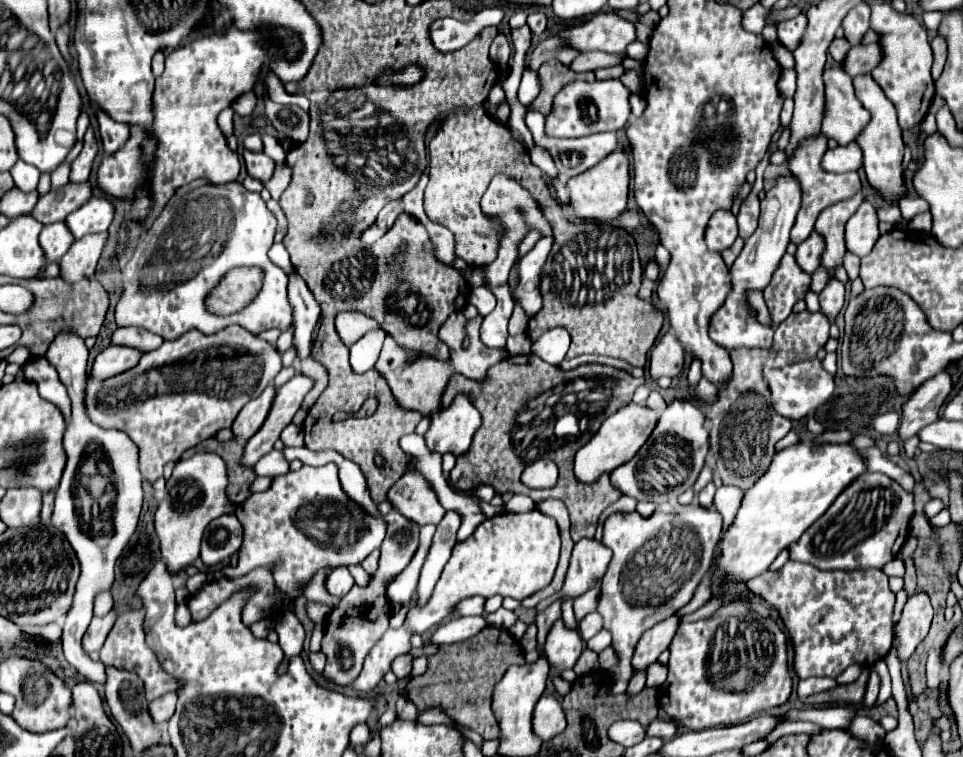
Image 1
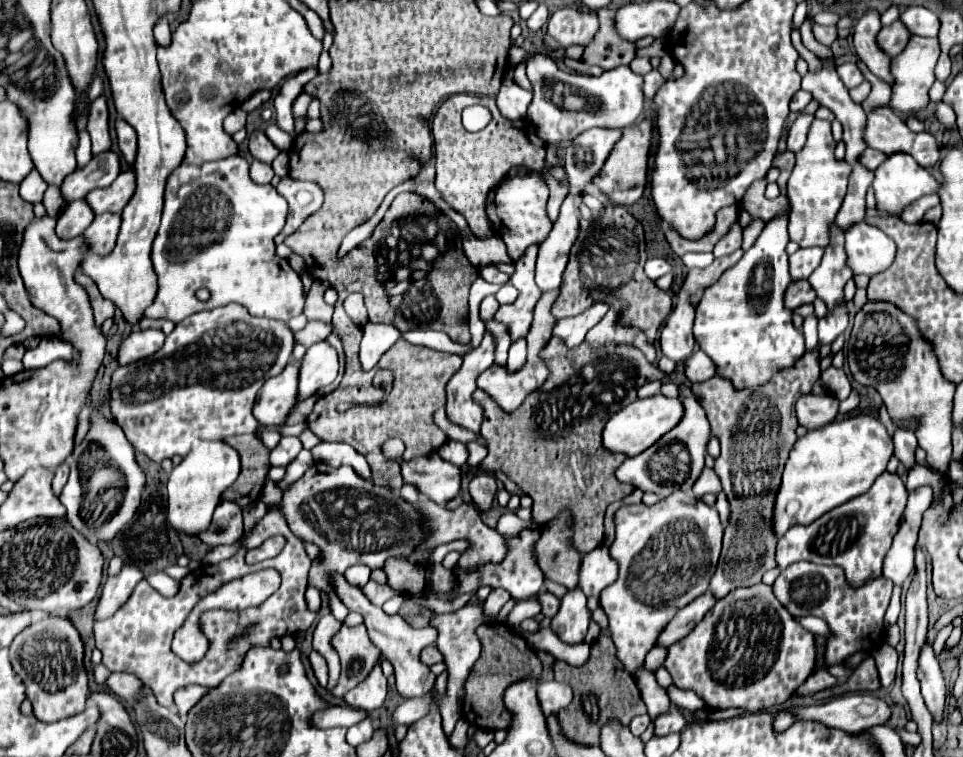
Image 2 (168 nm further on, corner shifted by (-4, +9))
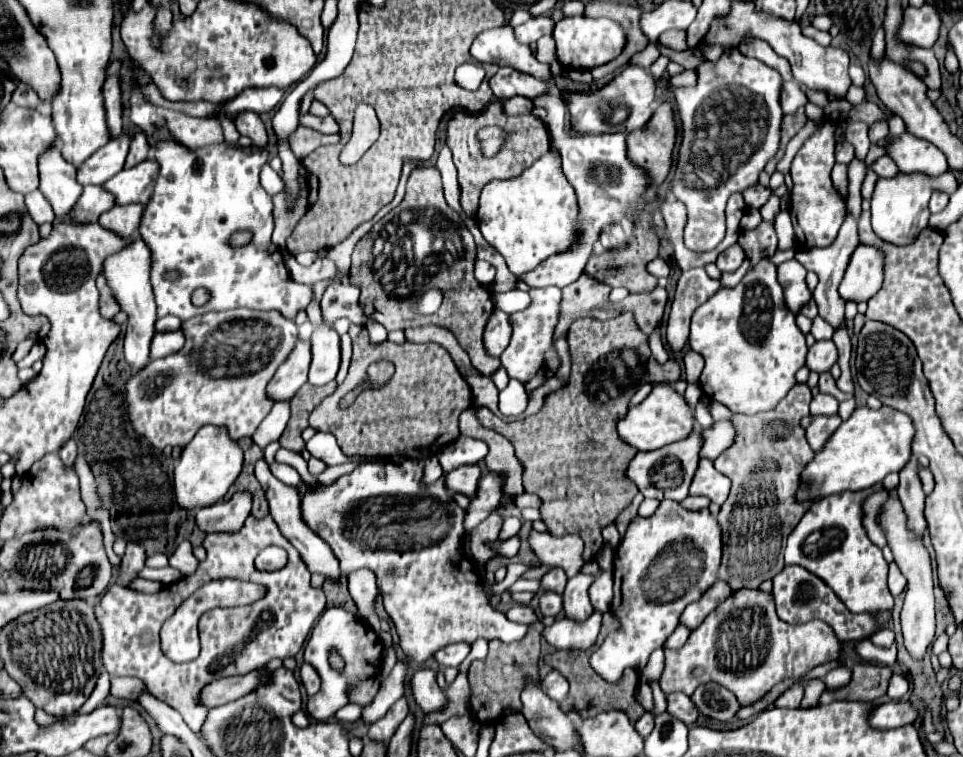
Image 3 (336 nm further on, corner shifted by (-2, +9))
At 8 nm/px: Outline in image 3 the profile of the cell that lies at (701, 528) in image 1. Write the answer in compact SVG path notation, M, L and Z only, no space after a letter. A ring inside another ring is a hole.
M663 500L655 514L649 518L635 516L615 552L613 568L615 568L615 598L611 612L619 620L619 630L614 631L605 638L599 650L591 656L591 666L597 674L601 674L607 682L617 682L623 674L623 668L643 668L651 656L653 650L661 648L665 638L677 628L679 616L685 610L687 604L699 600L707 588L711 588L717 580L717 568L721 562L721 528L717 524L717 518L709 512L709 508L703 510L687 510L679 502ZM653 560L657 564L667 566L659 572L653 572Z

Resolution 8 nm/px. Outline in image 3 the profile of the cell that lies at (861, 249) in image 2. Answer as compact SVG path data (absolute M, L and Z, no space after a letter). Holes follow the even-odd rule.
M859 244L851 254L845 276L839 284L839 294L845 300L867 302L883 284L885 254L869 244Z

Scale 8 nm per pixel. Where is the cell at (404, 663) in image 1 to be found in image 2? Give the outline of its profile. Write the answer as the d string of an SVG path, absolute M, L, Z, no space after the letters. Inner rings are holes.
M431 644L431 646L427 646L427 648L421 652L421 660L423 660L427 666L433 666L433 664L437 664L437 662L443 662L445 658L443 658L443 654Z

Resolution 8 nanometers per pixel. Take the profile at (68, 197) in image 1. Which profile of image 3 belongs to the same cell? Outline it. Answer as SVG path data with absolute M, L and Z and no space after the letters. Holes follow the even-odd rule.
M119 136L115 140L109 140L101 150L97 150L89 160L85 160L77 168L77 182L81 186L107 182L117 172L121 172L127 150L129 150L129 138L127 136Z

